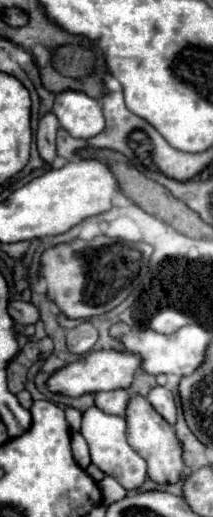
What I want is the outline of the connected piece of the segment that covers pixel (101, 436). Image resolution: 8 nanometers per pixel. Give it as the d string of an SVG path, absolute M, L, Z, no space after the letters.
M91 406L85 414L83 414L83 424L81 424L81 434L87 440L89 452L91 452L91 460L97 468L105 468L101 472L113 476L125 490L133 490L137 486L143 484L145 476L147 476L147 462L127 444L127 436L125 436L125 420L121 416L111 416L101 412L97 406Z

